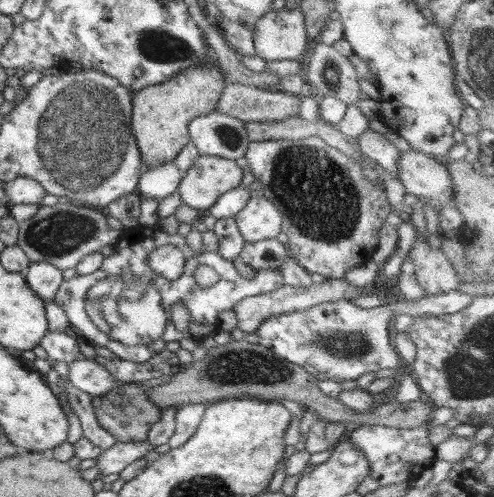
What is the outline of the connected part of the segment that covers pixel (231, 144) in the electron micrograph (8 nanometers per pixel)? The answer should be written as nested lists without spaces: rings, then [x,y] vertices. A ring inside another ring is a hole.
[[[216,110],[194,117],[188,128],[191,143],[201,155],[239,161],[251,141],[245,122]]]

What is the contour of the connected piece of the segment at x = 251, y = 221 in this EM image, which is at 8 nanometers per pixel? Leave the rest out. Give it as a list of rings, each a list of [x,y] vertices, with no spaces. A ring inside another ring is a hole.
[[[264,196],[250,197],[234,217],[245,242],[273,239],[281,232],[282,215]]]

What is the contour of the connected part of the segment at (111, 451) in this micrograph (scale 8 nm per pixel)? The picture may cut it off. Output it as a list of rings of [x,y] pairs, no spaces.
[[[147,441],[140,443],[117,442],[96,458],[96,468],[100,470],[102,476],[120,474],[126,466],[144,458],[151,451],[155,451],[155,448],[152,448],[152,444]]]

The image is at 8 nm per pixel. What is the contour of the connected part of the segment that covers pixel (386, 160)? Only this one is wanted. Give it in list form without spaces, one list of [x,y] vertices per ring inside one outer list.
[[[368,128],[357,141],[366,156],[376,160],[394,178],[399,178],[398,159],[400,152],[383,134]]]

